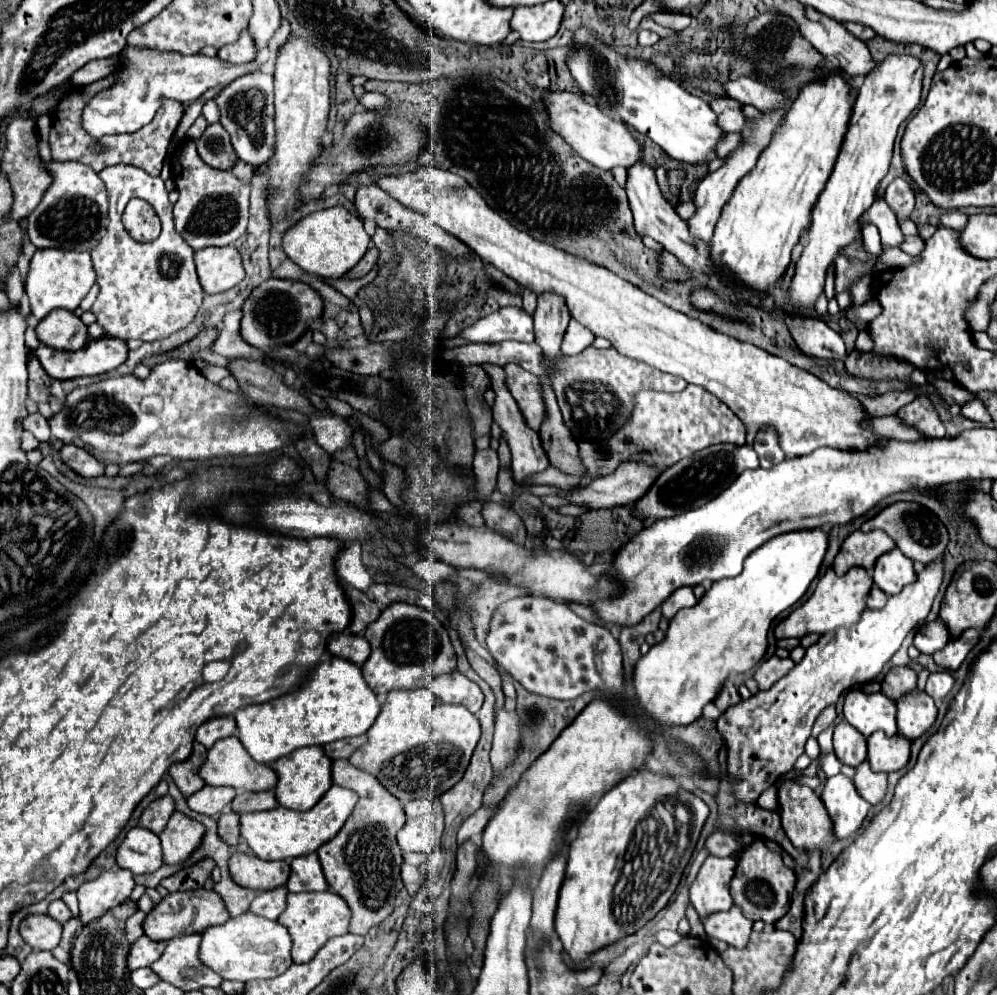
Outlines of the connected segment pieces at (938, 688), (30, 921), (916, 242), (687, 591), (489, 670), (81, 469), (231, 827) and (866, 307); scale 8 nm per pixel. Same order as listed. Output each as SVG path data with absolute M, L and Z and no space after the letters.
M935 672L935 674L929 674L925 692L927 692L933 700L935 700L935 698L937 698L937 700L943 700L943 698L951 692L953 684L955 684L955 680L953 680L953 676L951 676L949 672Z
M29 914L19 932L33 950L53 950L61 940L63 926L47 914Z
M905 236L903 244L899 246L903 252L907 252L909 256L917 256L921 250L923 250L925 242L919 238L919 236Z
M684 586L677 588L677 590L665 600L665 604L661 606L661 610L663 610L663 616L671 620L681 608L693 606L695 602L697 602L697 600L695 600L695 596L693 596L693 588Z
M465 650L467 652L467 660L471 664L471 668L493 688L495 696L497 696L497 708L503 706L503 692L501 692L501 676L497 672L497 668L493 668L489 662L485 662L483 658L479 658L473 650Z
M63 446L61 458L81 476L101 476L105 472L105 464L95 460L95 456L91 456L85 448L79 446Z
M223 812L219 816L219 836L229 846L239 844L239 814L237 812Z
M869 300L867 304L861 304L861 306L855 306L855 308L847 310L847 320L849 320L851 324L857 324L857 320L863 322L863 324L867 324L867 322L871 322L879 312L881 312L879 304L875 304L875 300Z

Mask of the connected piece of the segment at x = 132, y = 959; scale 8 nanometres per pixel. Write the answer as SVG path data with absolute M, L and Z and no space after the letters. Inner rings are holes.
M141 936L129 950L127 956L127 968L137 970L143 966L151 966L165 950L165 942L155 942L147 936Z

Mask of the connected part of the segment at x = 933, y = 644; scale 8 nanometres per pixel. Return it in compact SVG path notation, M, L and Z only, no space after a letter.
M937 618L937 620L925 622L917 628L913 644L919 652L933 654L935 650L941 650L949 642L949 638L951 638L951 634L949 634L947 624L943 624L943 620Z

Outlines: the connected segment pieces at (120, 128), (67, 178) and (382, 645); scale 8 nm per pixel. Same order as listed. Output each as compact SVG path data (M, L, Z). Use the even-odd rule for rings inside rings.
M127 46L119 56L123 62L117 70L111 72L115 82L89 98L81 112L81 126L93 138L135 132L153 120L163 98L171 98L177 102L193 102L205 90L213 86L227 86L235 78L253 70L251 62L243 66L233 66L223 64L219 58L183 56L179 52L157 52L157 48Z
M55 162L47 166L49 172L53 174L53 184L45 192L41 204L29 214L29 226L27 226L27 236L37 248L63 248L63 250L77 250L77 252L89 252L99 244L101 236L107 232L107 190L99 174L95 174L93 168L81 164L81 162Z
M407 602L389 604L381 616L367 626L363 636L371 644L371 656L361 670L375 694L423 688L431 676L455 670L457 658L445 626L421 606Z

